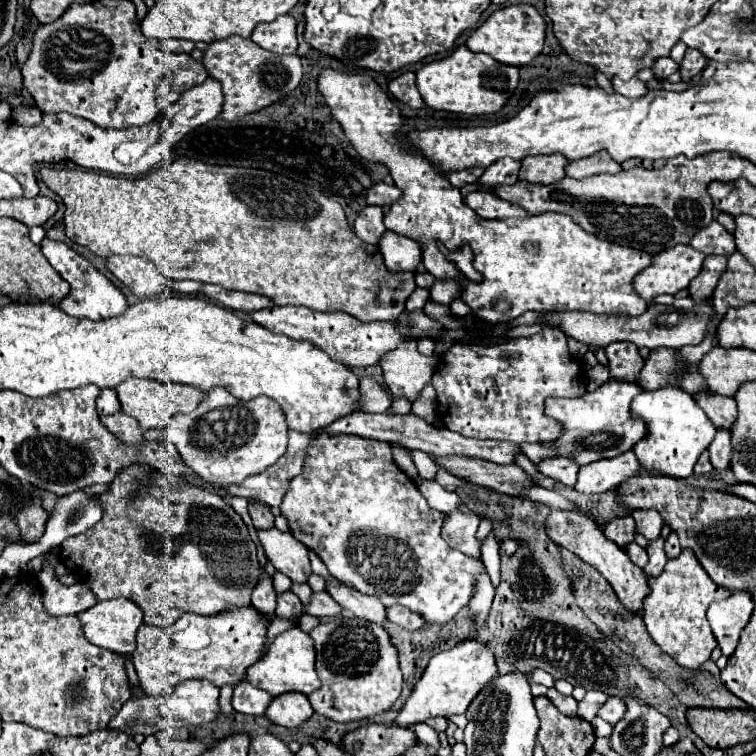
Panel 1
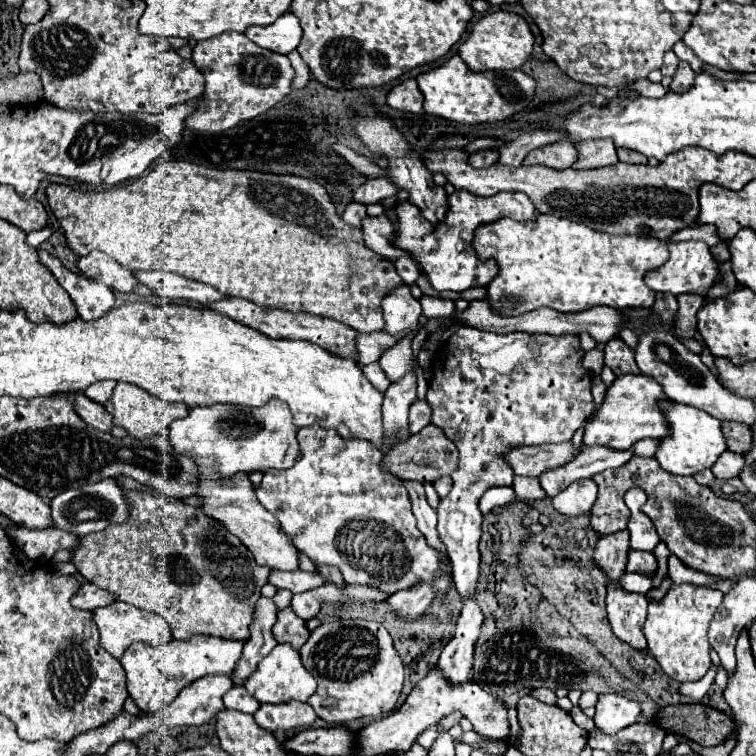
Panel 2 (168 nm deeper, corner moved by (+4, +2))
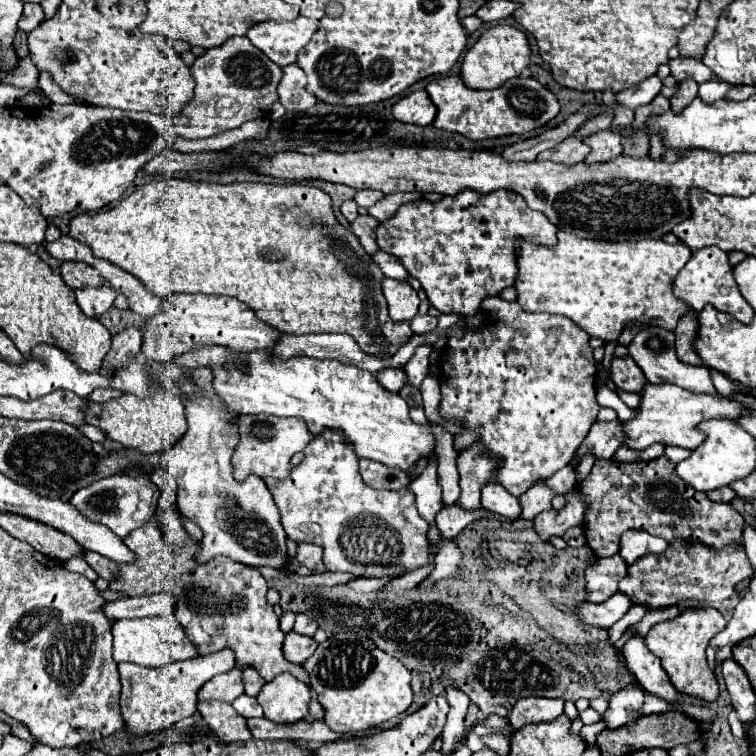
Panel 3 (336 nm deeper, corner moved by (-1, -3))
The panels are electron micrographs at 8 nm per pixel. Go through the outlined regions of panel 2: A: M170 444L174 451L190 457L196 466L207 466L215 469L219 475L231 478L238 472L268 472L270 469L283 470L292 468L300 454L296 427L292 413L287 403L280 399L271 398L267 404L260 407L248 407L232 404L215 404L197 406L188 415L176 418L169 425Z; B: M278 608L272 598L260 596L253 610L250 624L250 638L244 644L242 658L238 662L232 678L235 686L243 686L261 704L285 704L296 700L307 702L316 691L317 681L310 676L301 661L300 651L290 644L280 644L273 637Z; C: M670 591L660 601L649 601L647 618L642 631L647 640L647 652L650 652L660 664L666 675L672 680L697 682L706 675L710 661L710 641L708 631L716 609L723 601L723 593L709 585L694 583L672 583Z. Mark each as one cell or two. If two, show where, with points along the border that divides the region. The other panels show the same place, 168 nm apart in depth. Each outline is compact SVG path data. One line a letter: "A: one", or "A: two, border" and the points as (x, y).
A: one
B: two, border (277, 642), (243, 680), (243, 685)
C: one

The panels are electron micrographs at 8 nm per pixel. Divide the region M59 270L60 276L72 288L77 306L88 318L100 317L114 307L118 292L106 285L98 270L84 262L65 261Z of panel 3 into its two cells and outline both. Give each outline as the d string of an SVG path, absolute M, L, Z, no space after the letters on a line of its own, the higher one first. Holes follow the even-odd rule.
M65 261L59 270L60 276L73 291L81 288L96 288L106 285L105 280L99 275L98 270L85 265L84 262Z
M108 285L96 288L81 288L74 291L77 306L88 318L100 317L114 307L118 292Z

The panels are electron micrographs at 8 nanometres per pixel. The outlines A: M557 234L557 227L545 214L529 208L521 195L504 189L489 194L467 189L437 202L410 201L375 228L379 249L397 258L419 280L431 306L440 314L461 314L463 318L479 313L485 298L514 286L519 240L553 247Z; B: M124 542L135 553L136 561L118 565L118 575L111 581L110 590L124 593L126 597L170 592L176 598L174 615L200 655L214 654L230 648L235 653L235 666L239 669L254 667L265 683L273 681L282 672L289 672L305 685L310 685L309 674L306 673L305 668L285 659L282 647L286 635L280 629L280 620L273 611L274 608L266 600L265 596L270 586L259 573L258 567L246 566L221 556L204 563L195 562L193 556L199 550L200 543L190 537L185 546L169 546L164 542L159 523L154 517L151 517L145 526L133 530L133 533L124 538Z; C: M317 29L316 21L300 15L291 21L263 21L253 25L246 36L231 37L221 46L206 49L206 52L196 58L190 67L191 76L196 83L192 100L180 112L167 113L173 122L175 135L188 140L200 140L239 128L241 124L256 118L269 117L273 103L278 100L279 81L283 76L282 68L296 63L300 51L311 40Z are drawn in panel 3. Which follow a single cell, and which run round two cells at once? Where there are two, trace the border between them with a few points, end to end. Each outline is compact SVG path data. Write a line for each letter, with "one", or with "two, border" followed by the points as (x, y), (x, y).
A: one
B: one
C: two, border (245, 37), (263, 53), (281, 69)

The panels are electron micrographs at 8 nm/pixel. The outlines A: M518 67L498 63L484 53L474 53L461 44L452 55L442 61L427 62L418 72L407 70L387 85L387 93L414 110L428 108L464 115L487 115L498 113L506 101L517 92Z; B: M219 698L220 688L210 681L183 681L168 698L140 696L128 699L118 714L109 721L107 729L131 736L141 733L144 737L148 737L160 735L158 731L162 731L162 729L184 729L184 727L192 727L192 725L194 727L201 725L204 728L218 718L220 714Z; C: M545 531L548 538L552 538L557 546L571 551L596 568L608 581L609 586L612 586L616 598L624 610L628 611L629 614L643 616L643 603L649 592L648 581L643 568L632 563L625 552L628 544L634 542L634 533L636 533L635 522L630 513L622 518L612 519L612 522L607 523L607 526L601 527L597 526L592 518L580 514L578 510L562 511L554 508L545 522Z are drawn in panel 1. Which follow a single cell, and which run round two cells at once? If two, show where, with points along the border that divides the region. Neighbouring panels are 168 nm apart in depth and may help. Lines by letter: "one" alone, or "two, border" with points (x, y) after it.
A: two, border (415, 73), (415, 86), (425, 105)
B: one
C: two, border (602, 527), (603, 534), (612, 543), (624, 550)

